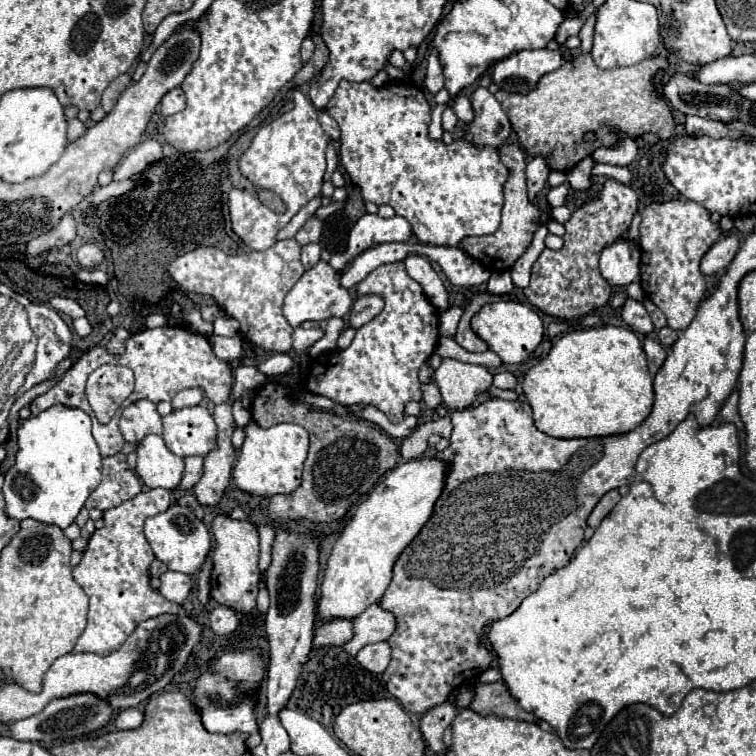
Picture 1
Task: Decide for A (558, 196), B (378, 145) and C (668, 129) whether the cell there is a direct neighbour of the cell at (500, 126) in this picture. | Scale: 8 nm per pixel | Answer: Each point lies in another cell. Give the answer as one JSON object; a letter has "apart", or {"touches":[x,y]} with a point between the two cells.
{"A":"apart","B":{"touches":[477,146]},"C":{"touches":[503,110]}}

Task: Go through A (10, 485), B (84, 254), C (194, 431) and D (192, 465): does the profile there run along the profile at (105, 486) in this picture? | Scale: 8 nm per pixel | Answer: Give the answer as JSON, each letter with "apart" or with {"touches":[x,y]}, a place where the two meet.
{"A":{"touches":[98,483]},"B":"apart","C":"apart","D":"apart"}

